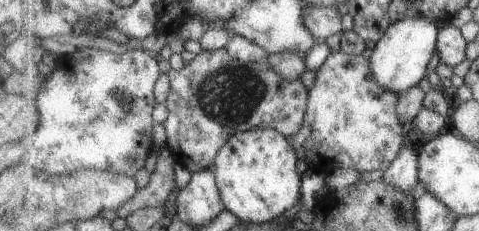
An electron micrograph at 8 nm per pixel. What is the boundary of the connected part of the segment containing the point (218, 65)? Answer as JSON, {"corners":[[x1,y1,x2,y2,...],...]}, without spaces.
{"corners":[[228,47,219,50,204,50,183,69,171,69,173,92,166,103,170,113,164,122,168,135,168,147,177,155,178,163,184,165,192,175,213,168,214,161,228,140,238,132,254,128,274,128,285,136,293,137,305,124,311,90,302,79,289,80,274,69,268,59,262,62,246,63,235,58]]}

